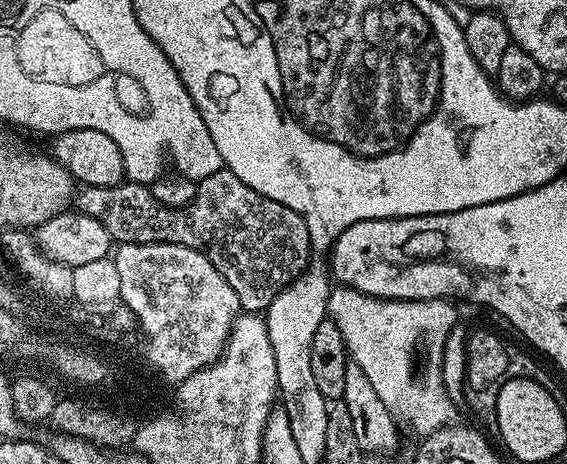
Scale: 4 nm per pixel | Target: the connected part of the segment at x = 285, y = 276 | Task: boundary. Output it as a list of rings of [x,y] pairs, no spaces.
[[[225,168],[199,181],[194,199],[181,209],[168,209],[154,199],[149,186],[127,179],[110,187],[77,188],[74,209],[98,219],[110,231],[113,242],[120,245],[165,241],[206,255],[218,267],[218,275],[234,287],[245,313],[267,311],[276,296],[310,264],[312,244],[304,216],[282,203],[274,203],[274,199],[266,199],[266,195],[258,195],[254,187],[246,187],[238,175]]]

